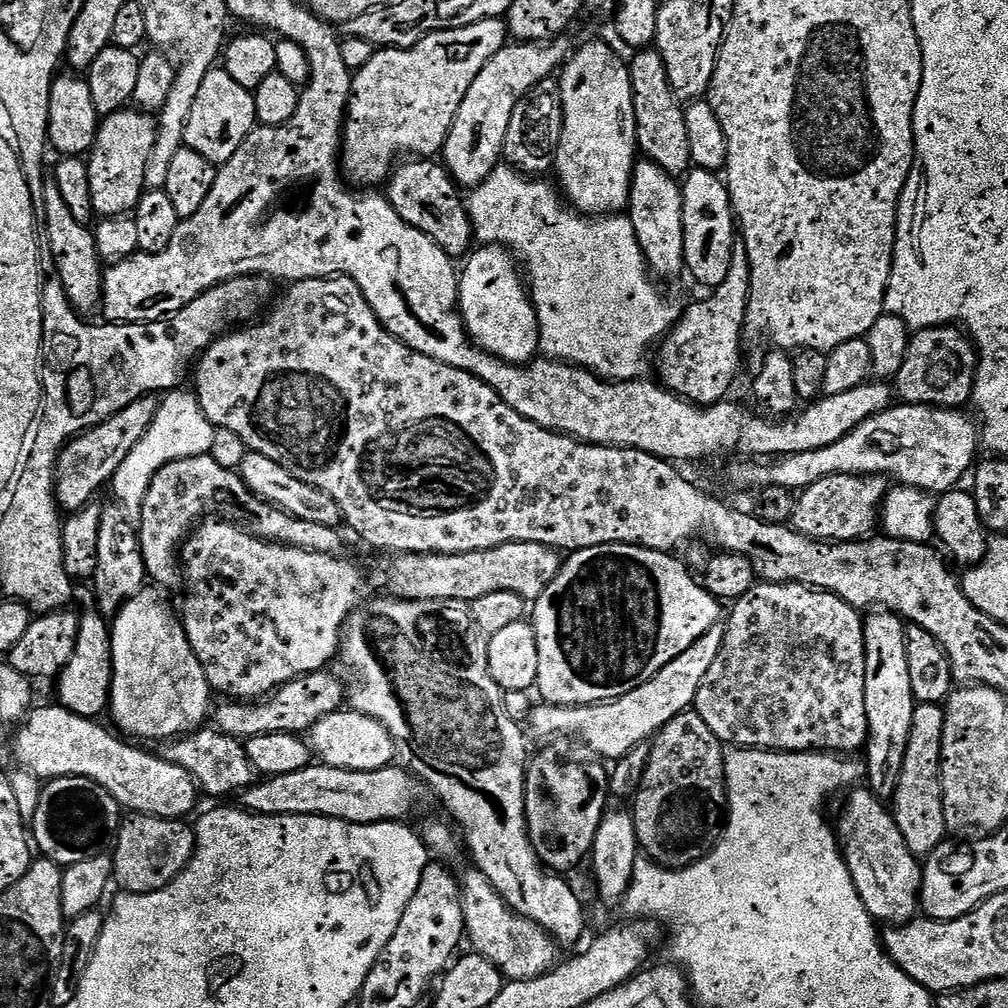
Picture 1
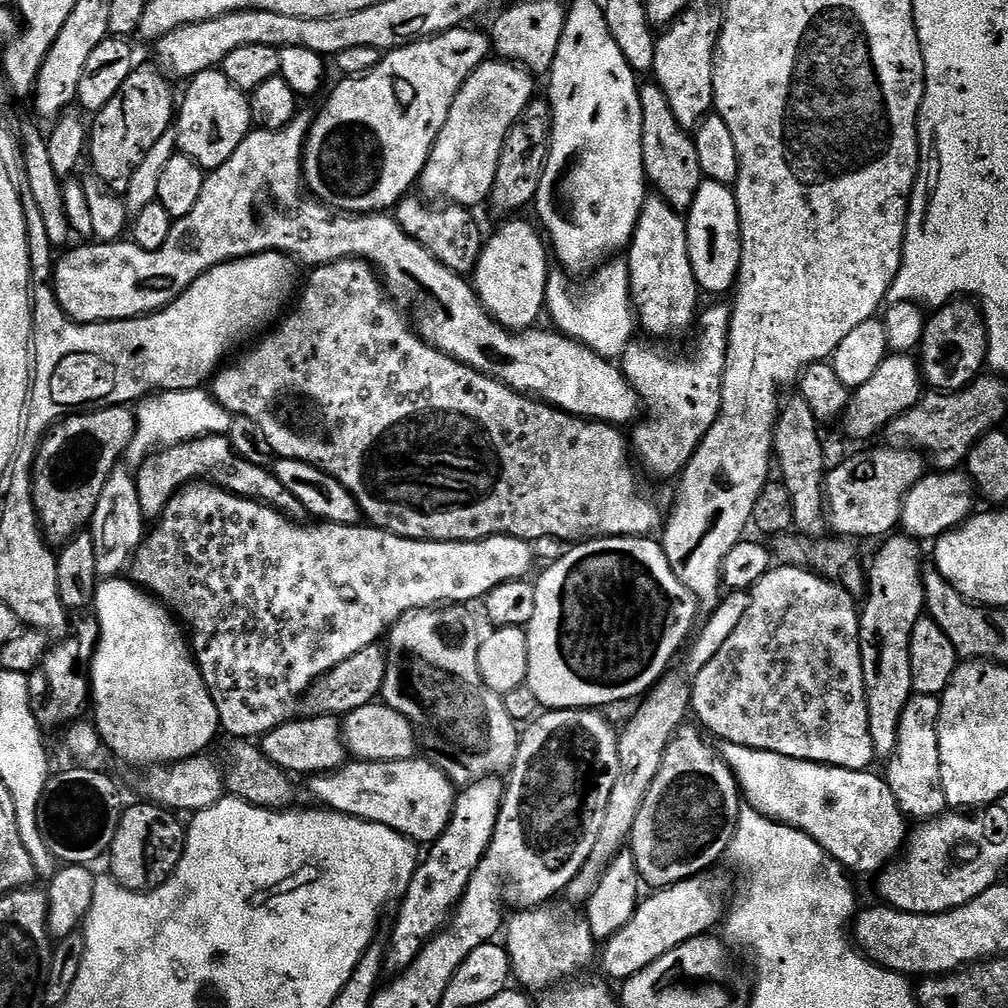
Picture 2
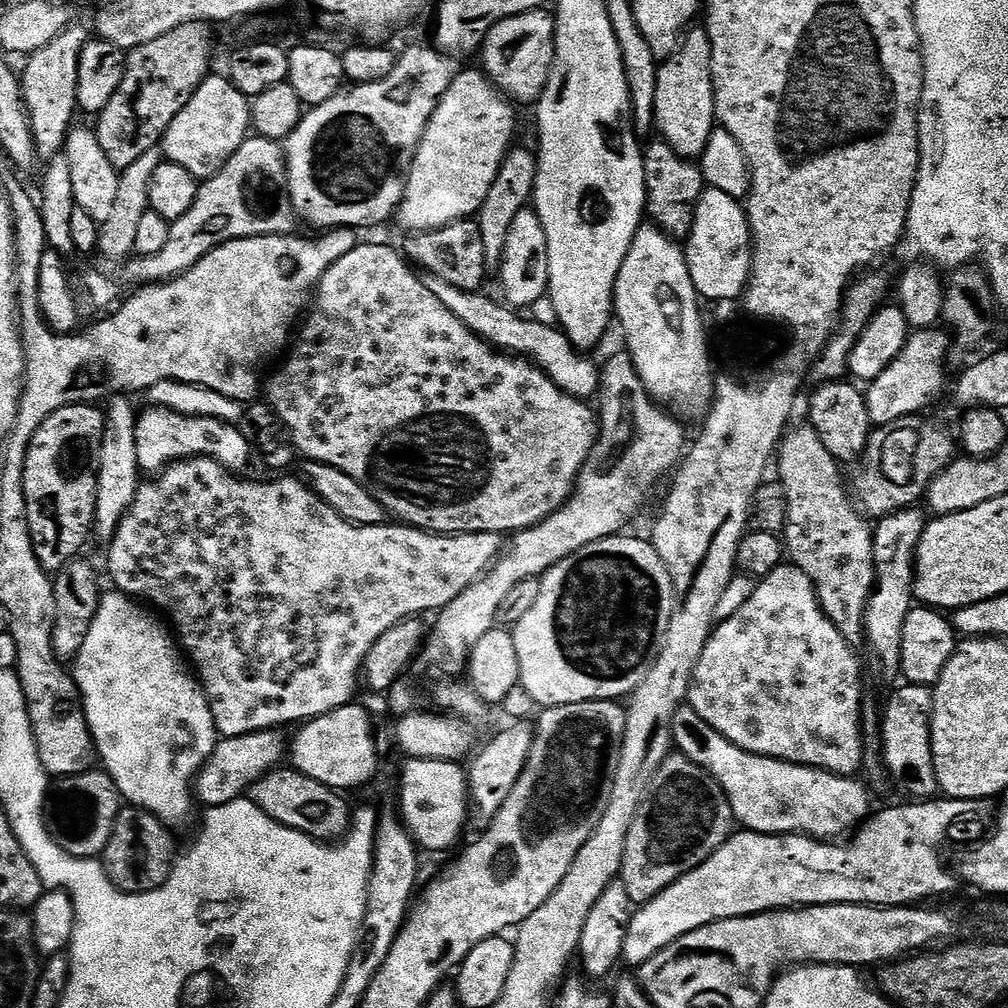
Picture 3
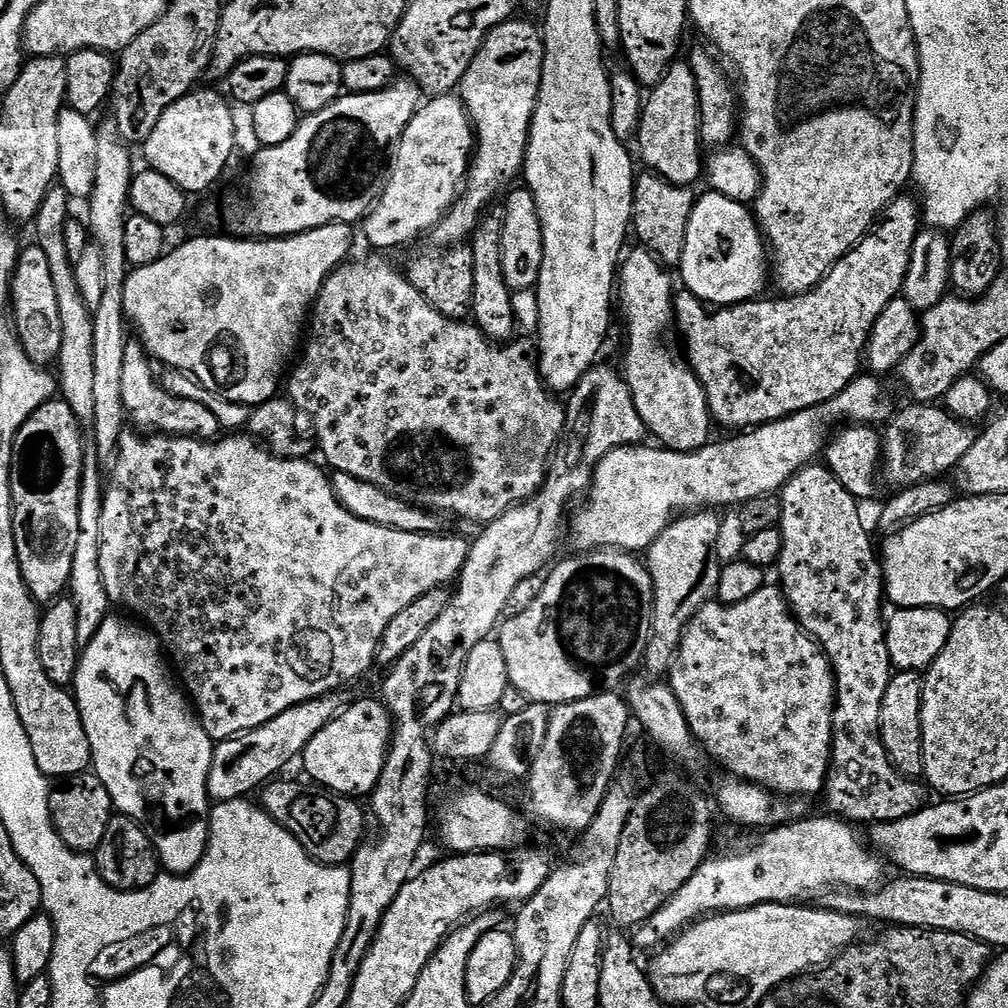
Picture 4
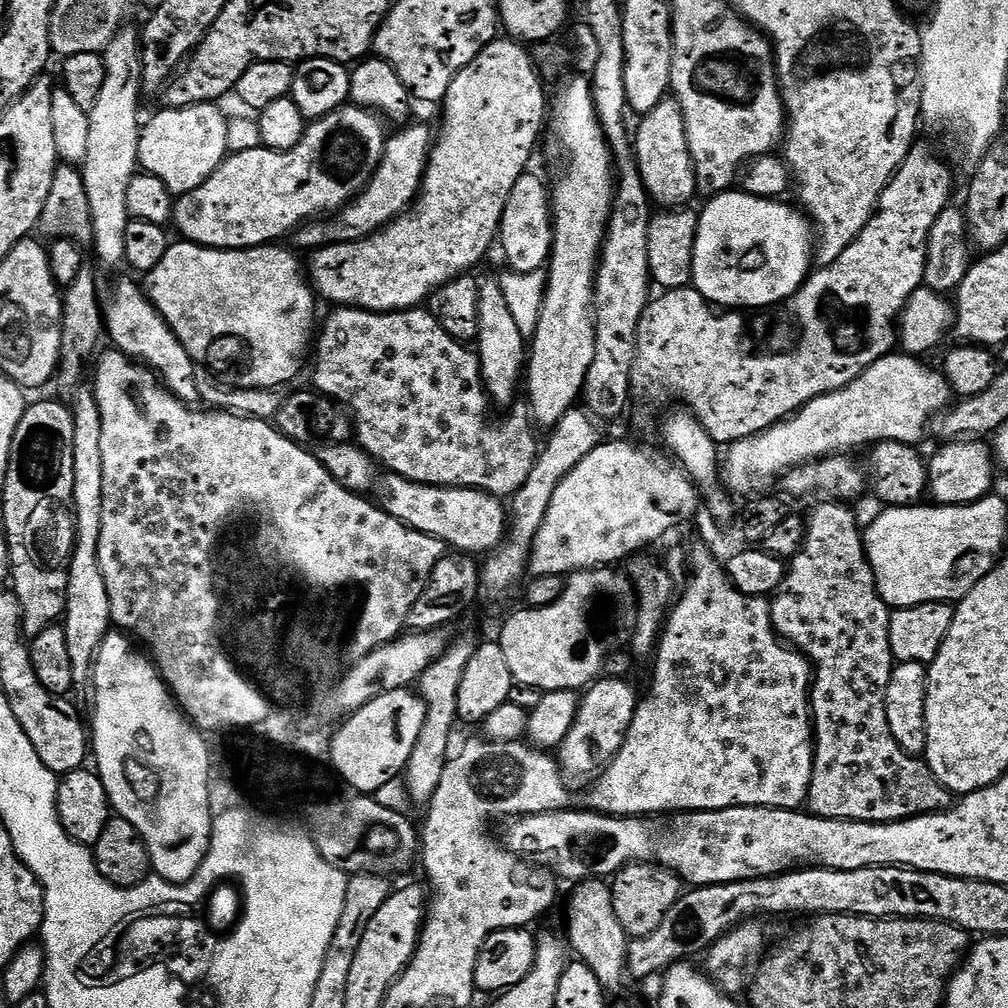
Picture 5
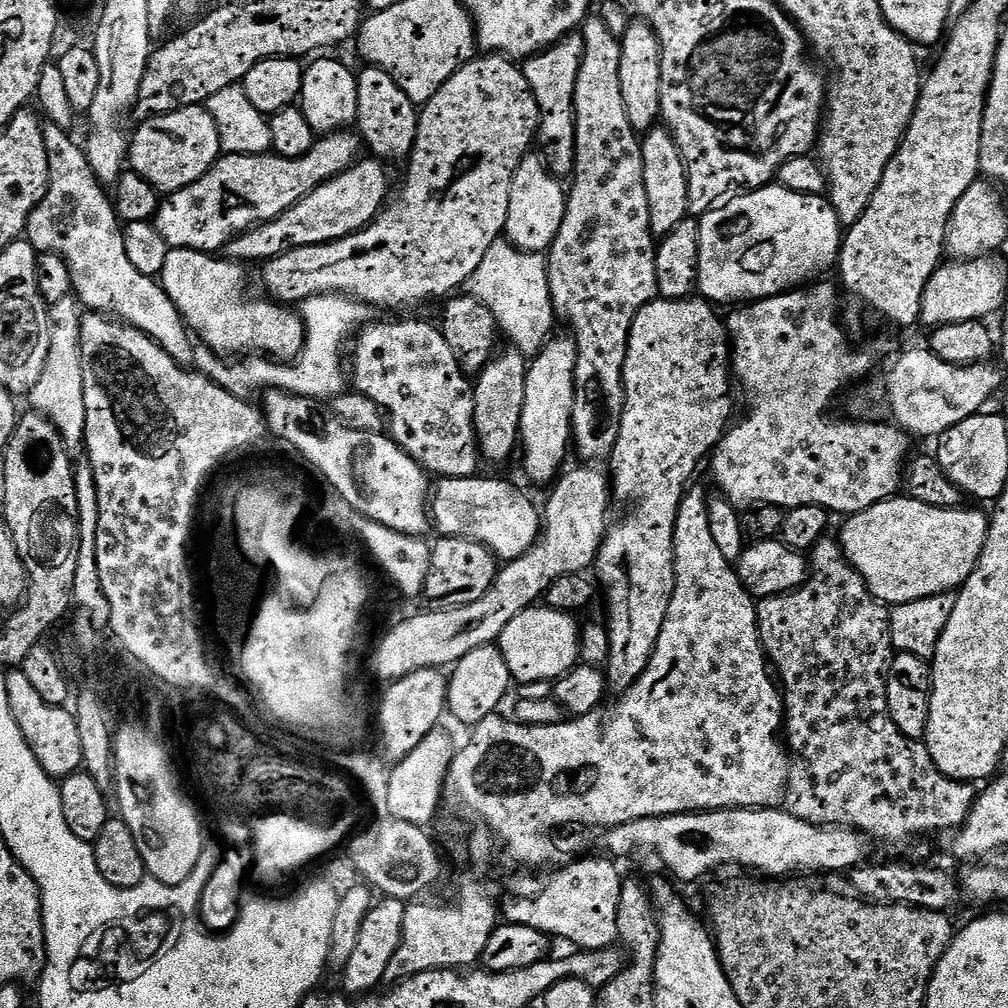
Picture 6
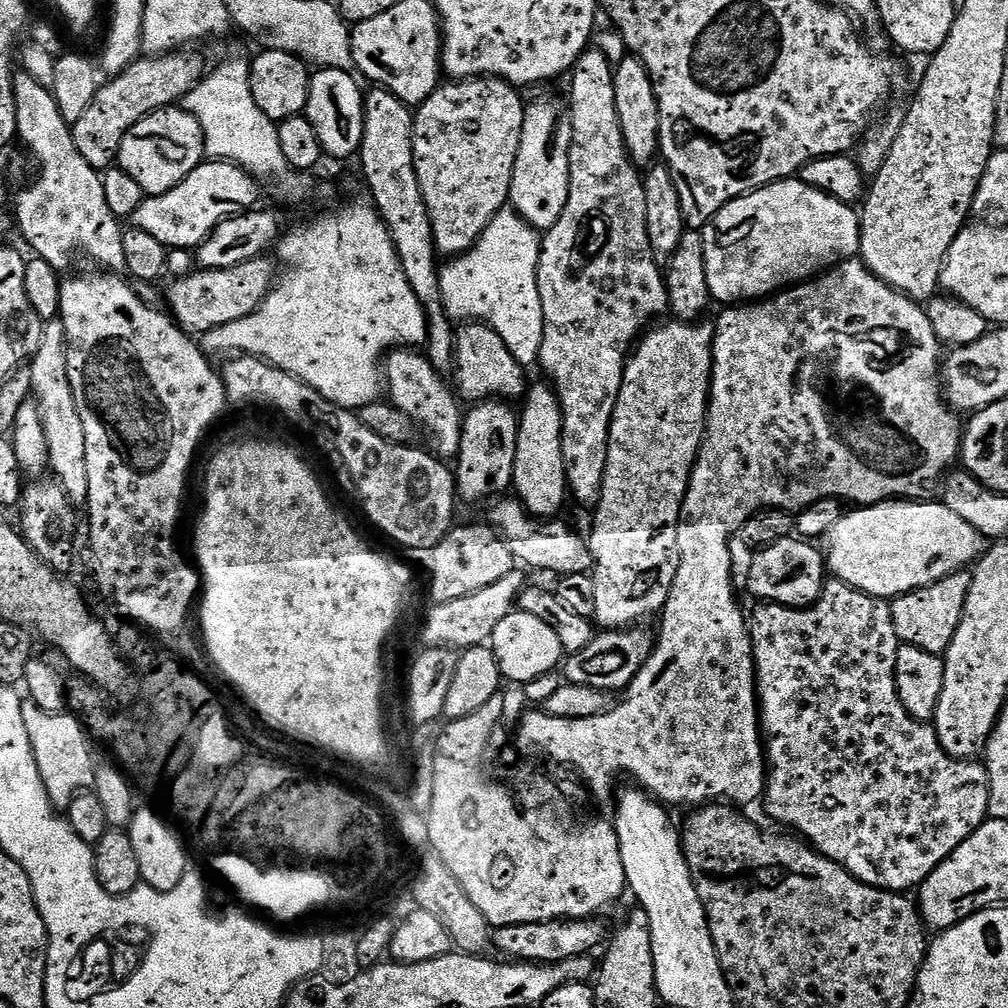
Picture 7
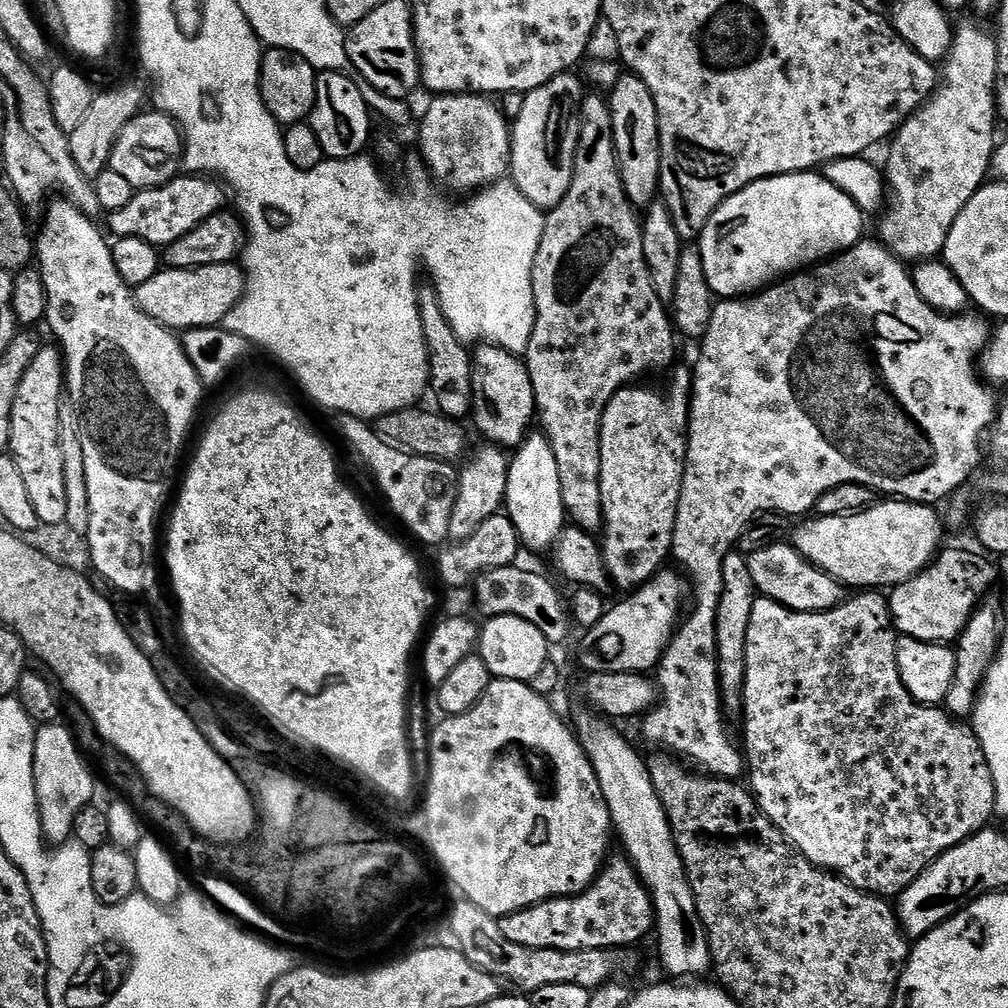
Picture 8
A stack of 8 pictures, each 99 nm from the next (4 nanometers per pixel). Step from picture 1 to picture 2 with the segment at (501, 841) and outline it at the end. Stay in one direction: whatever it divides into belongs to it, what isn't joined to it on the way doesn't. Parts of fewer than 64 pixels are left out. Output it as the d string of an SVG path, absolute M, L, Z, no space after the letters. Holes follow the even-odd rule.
M463 604L425 608L419 612L409 612L392 625L386 633L388 665L382 693L383 703L398 710L398 714L411 722L419 747L428 751L425 752L427 759L457 786L467 786L488 776L499 777L507 773L516 760L522 735L516 721L506 714L503 695L490 690L478 670L482 631L468 610ZM537 906L527 910L517 911L516 917L509 919L506 924L506 947L508 956L512 960L512 974L518 981L521 980L523 987L528 990L532 988L548 988L551 984L559 982L563 976L572 976L579 968L584 968L588 963L593 963L598 952L597 941L592 938L592 931L587 919L583 915L571 916L568 912L559 912L556 906Z

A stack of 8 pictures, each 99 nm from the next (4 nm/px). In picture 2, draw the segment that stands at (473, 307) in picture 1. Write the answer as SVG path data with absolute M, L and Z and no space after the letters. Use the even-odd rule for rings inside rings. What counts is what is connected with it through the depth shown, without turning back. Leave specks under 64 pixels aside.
M520 218L505 219L508 221L492 237L489 235L485 239L478 266L470 280L493 320L511 332L527 332L539 321L536 319L546 312L550 248L535 223L527 224L524 220L516 219Z

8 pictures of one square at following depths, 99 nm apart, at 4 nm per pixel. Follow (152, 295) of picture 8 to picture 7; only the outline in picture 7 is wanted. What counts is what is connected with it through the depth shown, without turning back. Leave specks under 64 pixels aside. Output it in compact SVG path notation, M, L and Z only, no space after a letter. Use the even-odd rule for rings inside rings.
M263 255L250 262L242 262L242 266L230 266L226 270L193 270L186 276L173 279L168 288L167 311L189 334L203 334L230 322L247 320L250 314L260 309L261 302L272 291L277 279L277 265L268 259Z

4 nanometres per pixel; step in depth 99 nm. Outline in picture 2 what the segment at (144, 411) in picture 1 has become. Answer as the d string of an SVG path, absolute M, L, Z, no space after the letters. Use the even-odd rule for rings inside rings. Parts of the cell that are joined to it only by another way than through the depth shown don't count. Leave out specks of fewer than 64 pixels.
M131 407L96 408L83 414L64 417L40 441L36 460L32 463L32 501L36 507L36 517L40 520L40 530L49 545L69 544L79 532L91 525L98 498L102 498L102 486L106 486L106 478L110 478L112 471L121 463L134 438L135 428L136 413Z

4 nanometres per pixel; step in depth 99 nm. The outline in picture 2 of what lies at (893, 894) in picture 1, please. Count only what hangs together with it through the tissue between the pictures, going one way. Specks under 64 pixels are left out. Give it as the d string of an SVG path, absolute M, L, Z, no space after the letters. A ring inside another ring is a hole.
M729 740L719 745L718 751L720 757L730 766L743 803L747 807L755 808L766 818L796 828L799 832L814 838L814 842L818 842L818 846L822 846L822 850L829 852L840 863L840 867L849 873L879 874L897 859L898 853L905 847L906 817L883 775L875 776L875 771L872 770L859 772L835 768L829 764L815 764L786 758L782 754L738 746Z

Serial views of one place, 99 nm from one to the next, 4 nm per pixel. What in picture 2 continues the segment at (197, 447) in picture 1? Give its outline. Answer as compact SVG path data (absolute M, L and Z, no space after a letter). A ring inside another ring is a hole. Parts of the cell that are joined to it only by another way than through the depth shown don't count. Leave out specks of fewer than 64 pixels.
M202 388L150 394L137 403L134 411L135 434L124 455L127 465L132 468L139 467L155 450L195 440L200 436L227 435L234 419L231 412L227 412L209 391Z

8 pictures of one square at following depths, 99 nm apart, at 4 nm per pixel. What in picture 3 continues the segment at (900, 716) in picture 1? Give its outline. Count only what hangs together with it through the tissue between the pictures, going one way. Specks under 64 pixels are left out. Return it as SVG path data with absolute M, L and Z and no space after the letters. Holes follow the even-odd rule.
M919 507L903 508L875 521L872 534L876 587L868 600L864 615L866 645L876 659L876 668L886 679L900 676L902 658L902 626L906 626L906 614L914 607L914 585L916 582L916 551L924 533L926 516Z

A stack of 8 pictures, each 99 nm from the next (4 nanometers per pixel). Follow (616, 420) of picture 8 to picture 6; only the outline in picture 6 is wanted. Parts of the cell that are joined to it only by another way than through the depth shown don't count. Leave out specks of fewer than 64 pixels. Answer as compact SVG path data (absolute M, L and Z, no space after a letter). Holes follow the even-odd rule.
M659 298L651 300L642 310L638 310L638 318L630 326L630 338L628 339L628 349L626 350L626 362L624 363L624 413L622 422L618 430L616 445L610 457L612 472L610 471L610 492L613 497L616 496L624 504L629 504L632 509L621 518L620 521L613 523L608 529L600 552L596 556L594 565L595 579L602 585L602 596L608 599L608 620L606 627L609 634L609 646L611 654L606 663L606 684L609 689L612 688L616 694L627 692L634 682L638 682L640 675L646 670L650 658L654 654L654 646L658 642L658 634L662 634L662 622L666 622L666 610L670 606L670 598L674 594L676 585L676 564L674 562L674 526L678 518L680 503L684 501L684 493L689 491L693 483L692 475L696 472L696 467L700 464L700 459L707 457L715 449L717 442L723 438L724 433L728 431L733 423L732 416L732 384L734 388L734 373L730 367L730 337L725 321L720 320L720 316L715 312L713 305L703 298L689 298L686 300L661 300Z

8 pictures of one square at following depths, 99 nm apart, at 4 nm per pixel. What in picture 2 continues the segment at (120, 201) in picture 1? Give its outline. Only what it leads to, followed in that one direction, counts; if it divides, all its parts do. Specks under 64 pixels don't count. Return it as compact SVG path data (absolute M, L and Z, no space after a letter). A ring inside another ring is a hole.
M133 67L130 78L126 78L126 82L122 82L122 90L118 90L118 94L114 94L114 98L110 98L110 102L106 102L106 106L101 112L95 113L94 119L90 124L90 143L86 149L87 155L92 156L92 168L95 179L101 180L103 184L107 184L111 191L117 194L123 194L128 189L130 178L134 178L134 170L138 170L142 158L146 158L146 154L150 154L150 150L154 150L154 142L158 142L158 138L162 138L174 124L174 113L178 108L178 96L172 93L173 81L160 71L159 67L152 68Z

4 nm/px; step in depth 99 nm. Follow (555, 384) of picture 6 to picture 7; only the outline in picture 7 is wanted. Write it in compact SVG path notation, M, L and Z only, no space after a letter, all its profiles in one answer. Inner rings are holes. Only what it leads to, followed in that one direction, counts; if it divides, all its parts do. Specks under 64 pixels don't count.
M547 383L535 384L527 389L524 412L522 408L519 413L518 454L514 458L512 488L533 517L552 518L570 496L562 458L562 414L555 391Z

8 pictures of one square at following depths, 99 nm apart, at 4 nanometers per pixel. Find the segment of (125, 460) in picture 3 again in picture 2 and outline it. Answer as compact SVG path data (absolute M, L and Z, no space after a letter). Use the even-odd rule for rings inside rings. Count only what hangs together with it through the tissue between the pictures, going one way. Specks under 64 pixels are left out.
M118 466L106 478L106 486L102 486L102 498L98 498L98 506L92 515L90 531L94 538L94 562L98 565L98 574L102 578L116 578L129 571L130 565L136 558L136 552L144 543L146 535L146 518L142 514L142 502L138 502L136 477L127 467Z

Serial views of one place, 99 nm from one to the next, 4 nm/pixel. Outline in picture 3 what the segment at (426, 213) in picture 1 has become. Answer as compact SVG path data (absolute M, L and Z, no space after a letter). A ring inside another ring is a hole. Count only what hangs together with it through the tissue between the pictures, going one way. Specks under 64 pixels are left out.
M475 219L456 220L441 228L413 232L403 238L403 255L417 269L425 268L431 279L441 280L446 282L446 286L461 288L464 292L480 292L483 289L484 275L489 275L490 269L486 266L486 250L482 247L482 234Z

